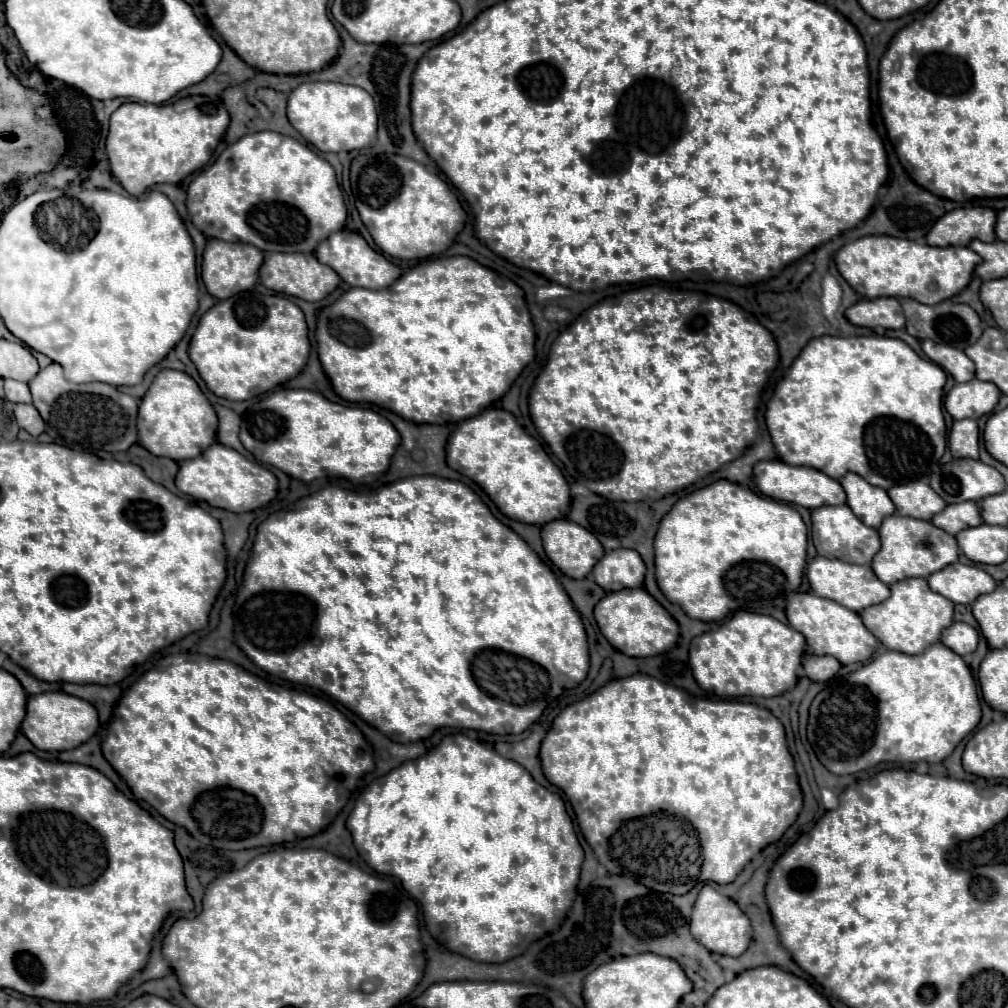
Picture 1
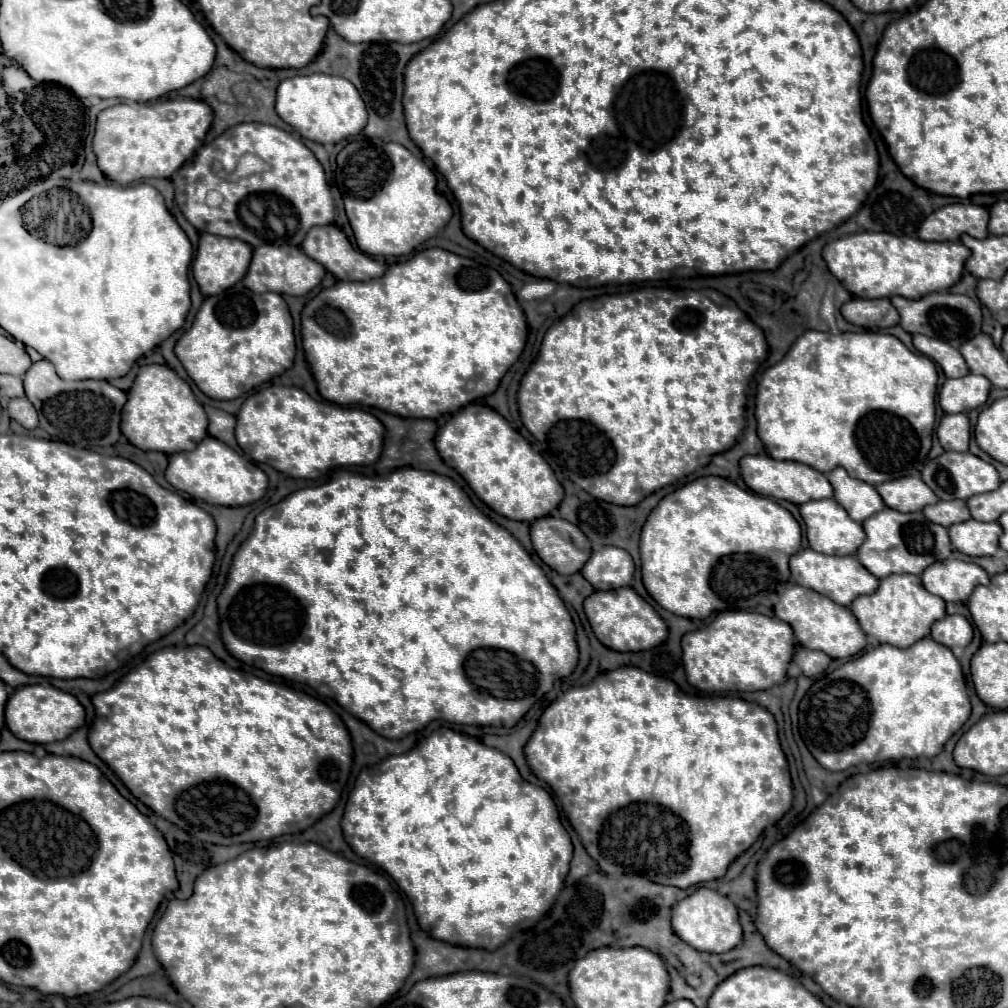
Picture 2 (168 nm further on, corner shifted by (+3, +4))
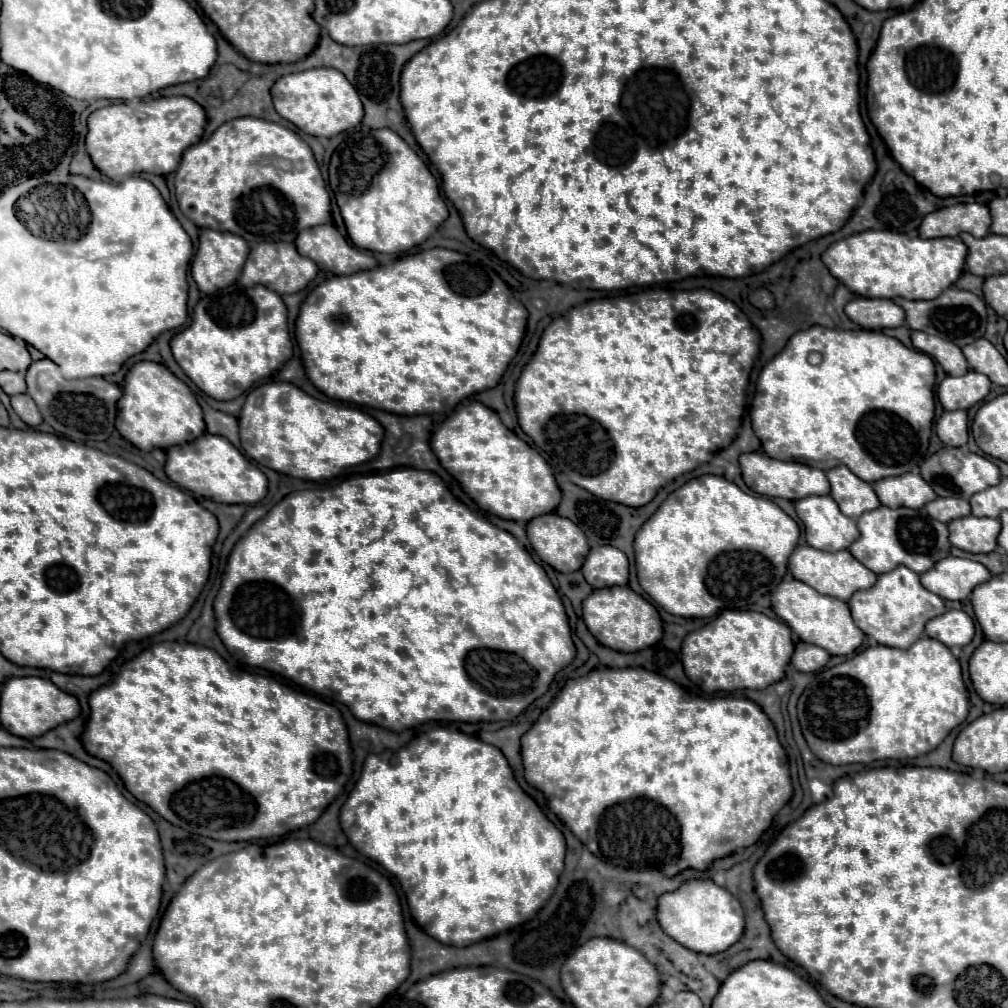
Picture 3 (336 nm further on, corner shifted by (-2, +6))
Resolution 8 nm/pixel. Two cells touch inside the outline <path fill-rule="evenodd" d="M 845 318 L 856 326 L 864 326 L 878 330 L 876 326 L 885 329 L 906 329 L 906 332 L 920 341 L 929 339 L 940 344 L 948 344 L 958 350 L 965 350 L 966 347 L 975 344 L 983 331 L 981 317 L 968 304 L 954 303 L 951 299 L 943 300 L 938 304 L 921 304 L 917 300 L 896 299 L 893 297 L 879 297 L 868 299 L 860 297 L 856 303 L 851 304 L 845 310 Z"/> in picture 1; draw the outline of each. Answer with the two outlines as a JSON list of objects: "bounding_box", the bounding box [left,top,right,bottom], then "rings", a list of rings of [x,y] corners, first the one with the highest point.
[{"bounding_box":[845,297,906,331],"rings":[[[860,297],[845,310],[845,318],[856,326],[864,326],[875,331],[878,330],[876,326],[882,326],[883,331],[905,329],[906,325],[901,303],[893,297]]]},{"bounding_box":[899,298,984,351],"rings":[[[911,298],[899,301],[906,320],[906,332],[914,338],[919,338],[920,341],[929,339],[964,351],[966,347],[978,341],[984,329],[981,317],[968,304],[954,303],[951,299],[934,305],[921,304]]]}]

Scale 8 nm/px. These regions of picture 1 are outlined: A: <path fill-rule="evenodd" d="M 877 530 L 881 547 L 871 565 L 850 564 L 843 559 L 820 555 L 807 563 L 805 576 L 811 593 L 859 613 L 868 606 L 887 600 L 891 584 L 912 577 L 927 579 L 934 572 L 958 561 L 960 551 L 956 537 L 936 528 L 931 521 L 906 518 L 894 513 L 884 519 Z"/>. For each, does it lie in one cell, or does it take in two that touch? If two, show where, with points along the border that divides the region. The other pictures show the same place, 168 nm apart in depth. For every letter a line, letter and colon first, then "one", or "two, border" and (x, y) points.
A: two, border (871, 565), (873, 573), (889, 587)

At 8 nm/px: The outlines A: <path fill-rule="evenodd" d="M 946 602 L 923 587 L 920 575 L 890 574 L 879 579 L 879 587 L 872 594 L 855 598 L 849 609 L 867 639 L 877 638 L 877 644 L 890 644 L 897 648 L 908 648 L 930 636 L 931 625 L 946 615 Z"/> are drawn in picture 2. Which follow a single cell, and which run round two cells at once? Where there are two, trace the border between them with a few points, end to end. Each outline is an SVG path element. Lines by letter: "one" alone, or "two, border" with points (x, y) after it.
A: one

